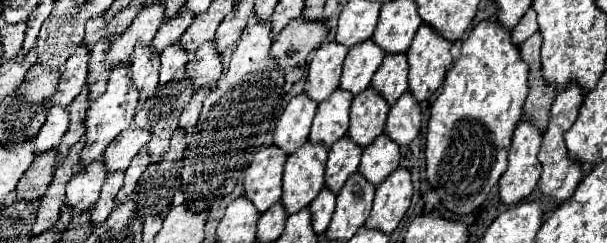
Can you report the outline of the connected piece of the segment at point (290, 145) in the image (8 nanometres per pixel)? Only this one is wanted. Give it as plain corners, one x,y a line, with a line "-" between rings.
304,92
296,94
276,122
274,144
280,146
286,154
296,152
308,140
316,108
318,104

